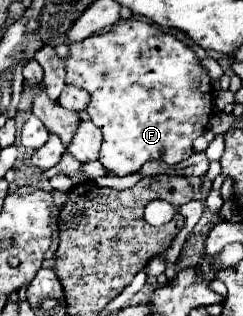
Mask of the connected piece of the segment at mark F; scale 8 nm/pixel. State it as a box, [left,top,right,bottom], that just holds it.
[65,20,213,176]

